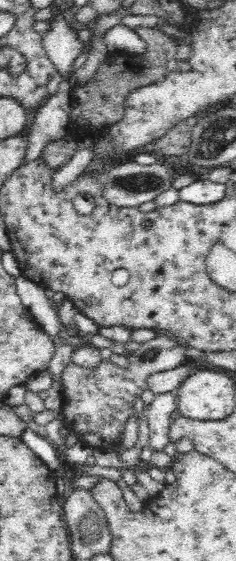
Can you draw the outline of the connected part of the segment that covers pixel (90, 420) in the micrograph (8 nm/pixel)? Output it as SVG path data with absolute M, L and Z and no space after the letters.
M156 335L142 343L138 350L126 353L128 368L119 367L109 360L102 360L97 367L87 369L71 362L61 375L63 382L62 413L65 424L75 431L79 440L93 448L112 449L123 438L127 419L133 413L134 397L146 389L147 377L153 373L169 371L187 361L185 347L179 341L165 335Z

